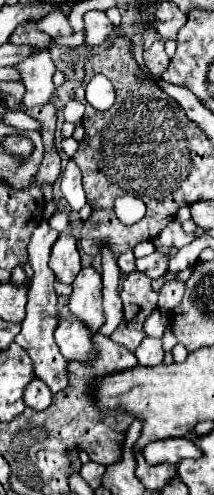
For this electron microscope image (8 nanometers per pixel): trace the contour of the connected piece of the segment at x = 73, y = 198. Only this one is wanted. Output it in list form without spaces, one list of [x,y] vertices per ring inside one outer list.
[[[72,161],[66,165],[62,173],[62,193],[74,213],[86,205],[86,197],[82,189],[82,175],[80,175],[80,169]]]

